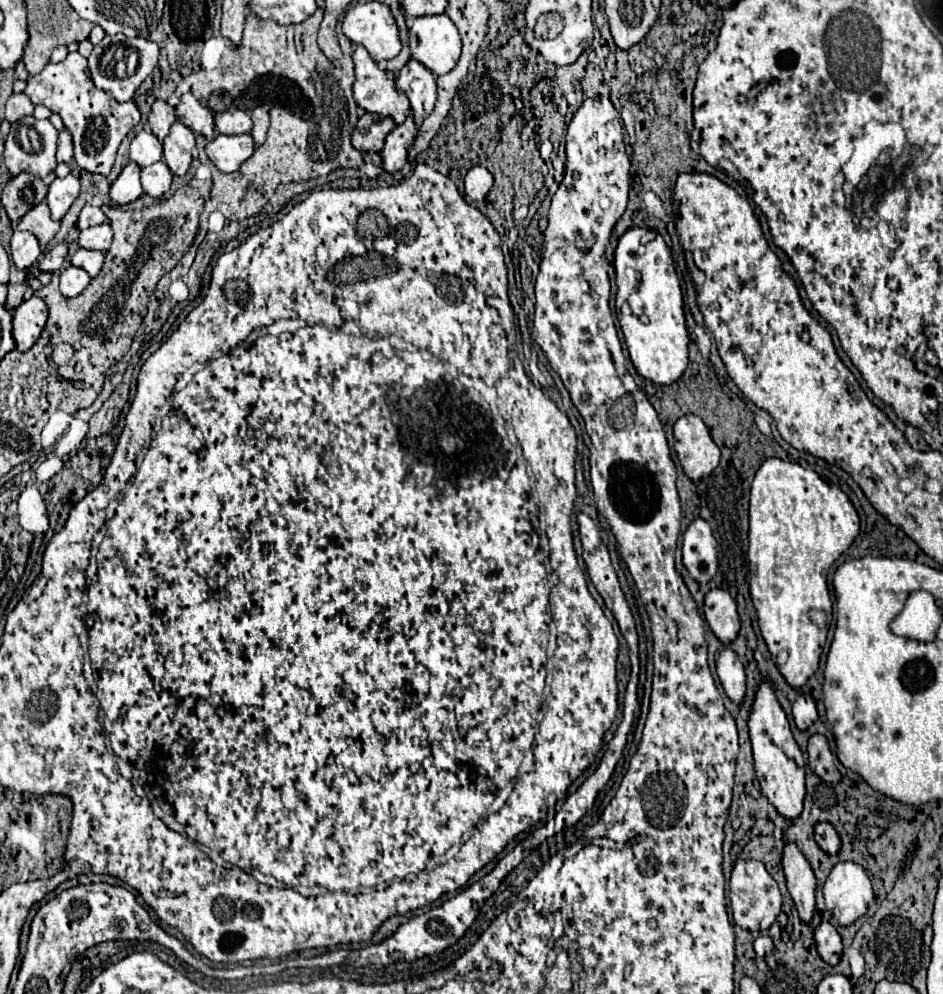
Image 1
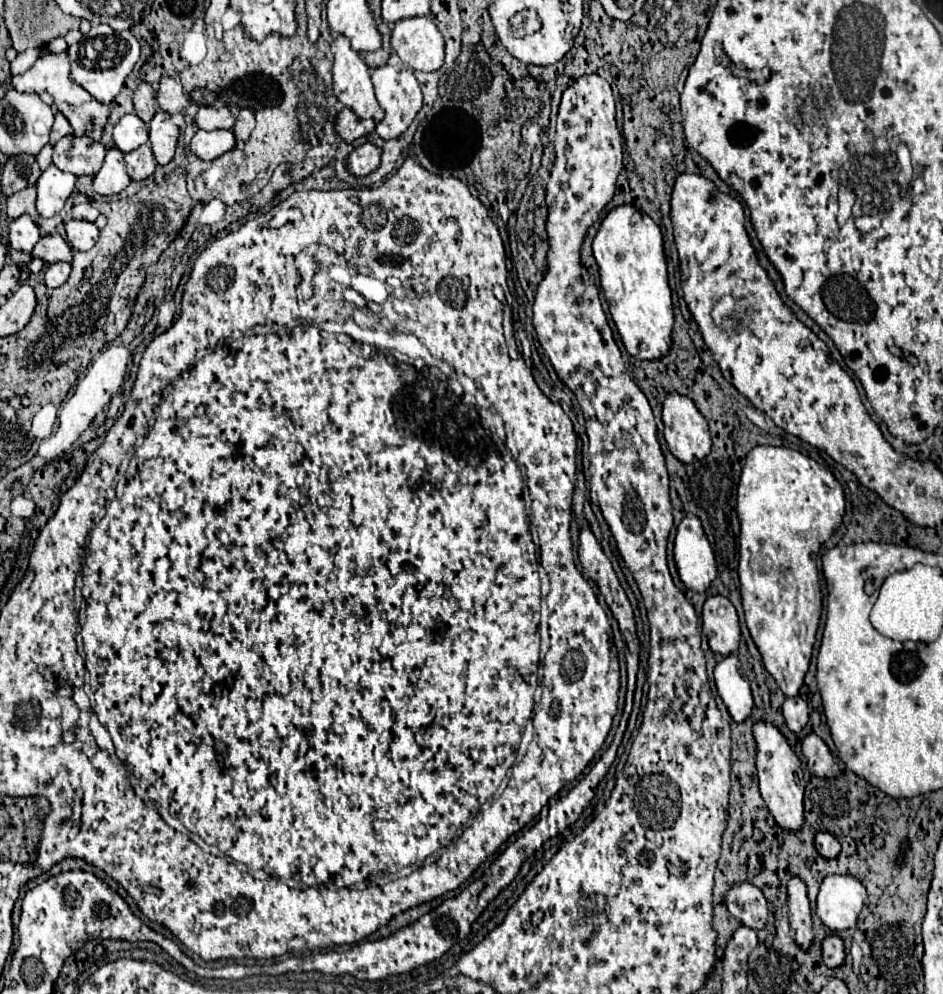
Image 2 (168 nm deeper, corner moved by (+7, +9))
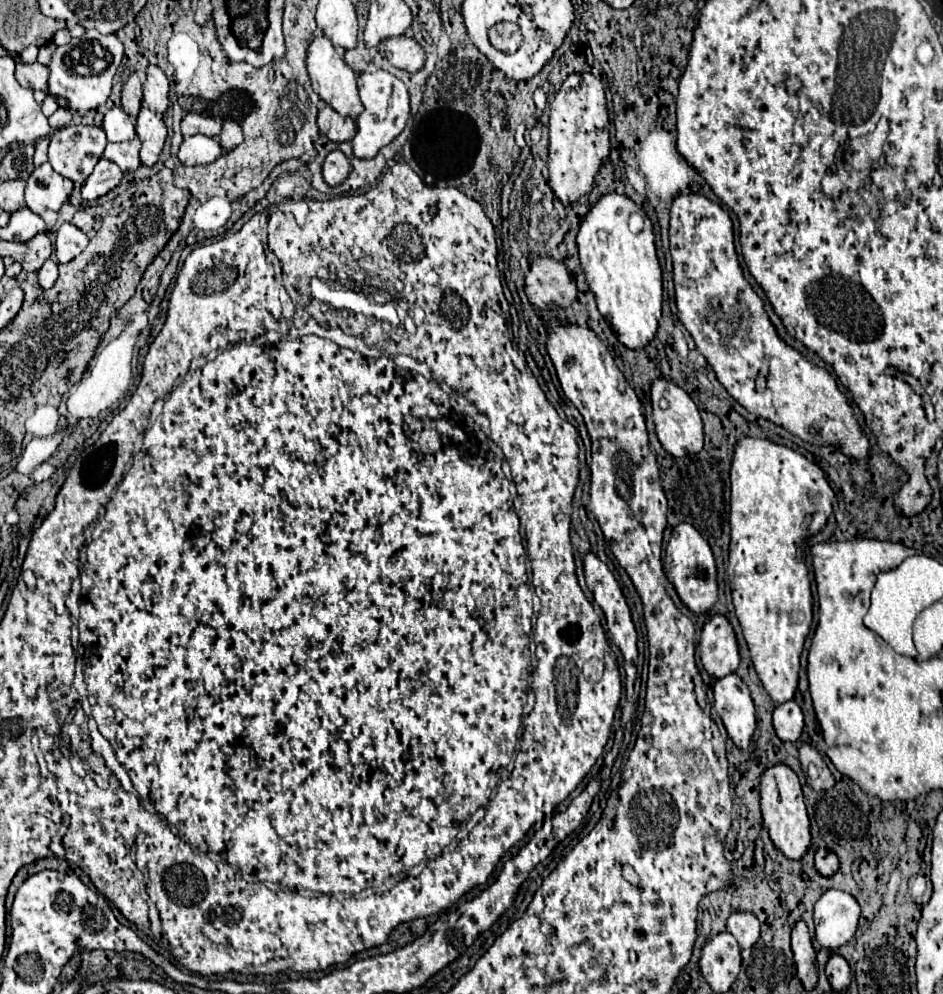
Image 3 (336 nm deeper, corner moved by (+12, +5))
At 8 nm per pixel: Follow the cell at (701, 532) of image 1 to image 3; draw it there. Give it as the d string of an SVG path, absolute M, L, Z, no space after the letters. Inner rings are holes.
M680 523L672 529L670 541L666 545L664 569L666 569L666 577L670 579L670 583L674 585L676 593L678 593L678 597L692 613L710 611L710 607L718 599L716 561L714 561L714 555L712 555L708 541L690 523Z

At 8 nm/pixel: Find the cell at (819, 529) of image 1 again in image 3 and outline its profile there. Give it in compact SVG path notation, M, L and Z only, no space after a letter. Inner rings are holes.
M742 437L736 447L734 447L734 457L732 457L732 467L730 467L730 555L728 555L728 579L730 579L730 589L732 589L732 601L734 601L734 611L736 617L740 621L744 639L748 643L750 649L750 659L754 663L754 669L762 681L762 687L768 691L768 695L776 701L776 703L786 703L794 697L796 685L798 685L798 669L800 669L800 653L804 649L804 641L808 637L810 625L812 625L812 591L810 591L810 579L808 579L808 567L804 565L804 561L796 561L796 543L802 539L802 525L808 525L808 531L818 531L828 517L832 515L832 497L834 491L830 489L824 471L808 461L804 455L800 455L798 451L786 447L786 445L778 445L772 443L768 439L758 439L758 437Z

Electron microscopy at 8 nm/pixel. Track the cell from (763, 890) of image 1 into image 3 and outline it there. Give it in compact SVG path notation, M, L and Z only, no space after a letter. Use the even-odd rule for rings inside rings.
M734 911L728 919L726 929L736 937L742 951L752 947L760 937L760 921L752 913L744 913L744 911Z

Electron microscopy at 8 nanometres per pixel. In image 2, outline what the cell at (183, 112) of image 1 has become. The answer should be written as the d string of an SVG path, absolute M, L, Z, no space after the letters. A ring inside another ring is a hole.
M173 77L161 79L159 91L157 91L157 103L169 115L175 115L175 113L187 115L187 107L191 105L189 95L183 91L183 85Z

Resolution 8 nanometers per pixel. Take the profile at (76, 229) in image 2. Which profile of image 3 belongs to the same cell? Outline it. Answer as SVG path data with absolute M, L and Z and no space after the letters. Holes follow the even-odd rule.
M62 223L60 229L56 231L56 243L54 243L54 253L56 253L58 263L72 261L76 255L82 253L86 245L88 245L86 233L82 233L72 223Z

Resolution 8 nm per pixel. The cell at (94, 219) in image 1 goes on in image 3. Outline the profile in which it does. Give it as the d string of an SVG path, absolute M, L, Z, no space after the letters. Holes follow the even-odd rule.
M80 209L80 211L74 215L72 223L74 223L74 225L80 229L80 231L90 233L90 231L92 231L92 227L94 227L94 217L92 217L90 213L86 213L84 209Z

